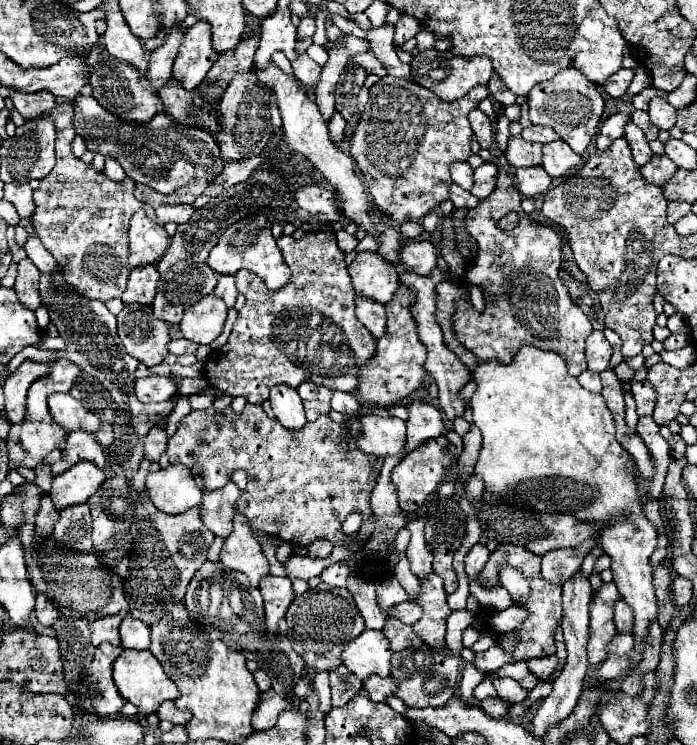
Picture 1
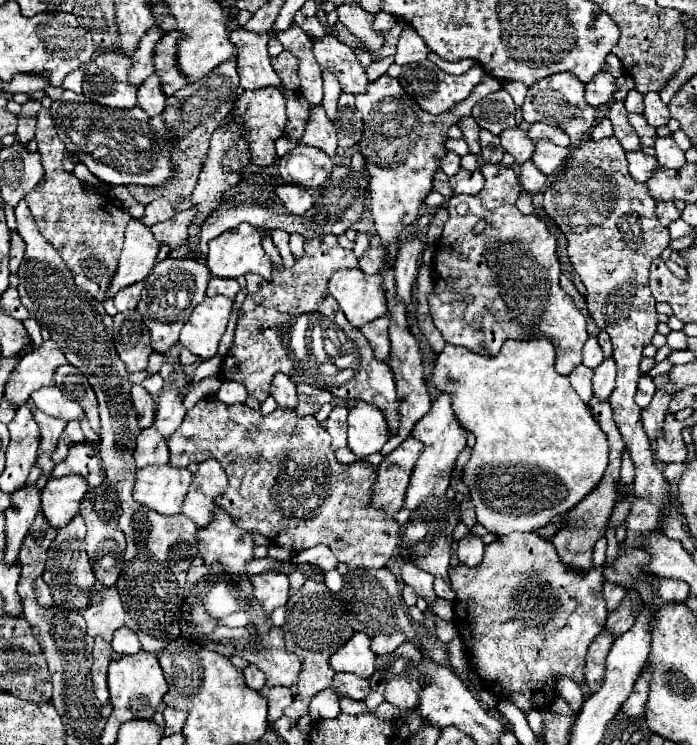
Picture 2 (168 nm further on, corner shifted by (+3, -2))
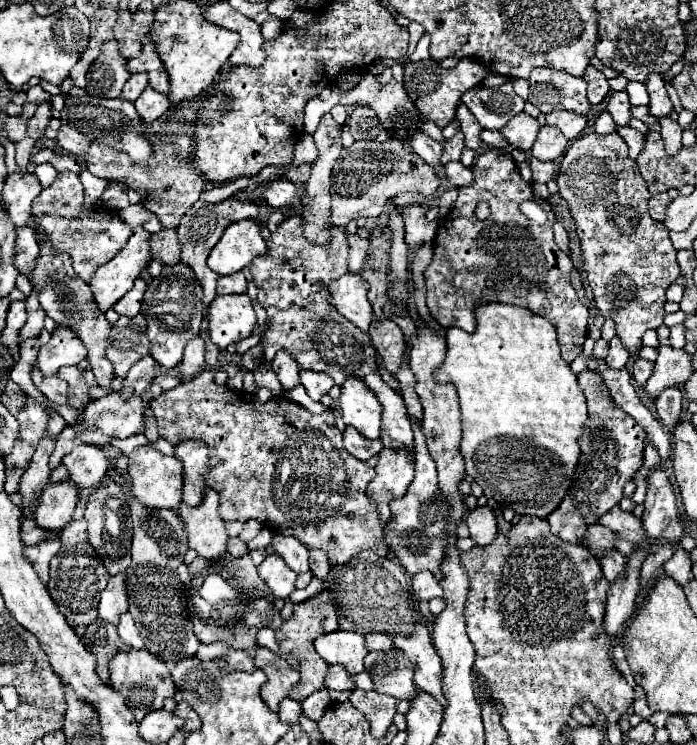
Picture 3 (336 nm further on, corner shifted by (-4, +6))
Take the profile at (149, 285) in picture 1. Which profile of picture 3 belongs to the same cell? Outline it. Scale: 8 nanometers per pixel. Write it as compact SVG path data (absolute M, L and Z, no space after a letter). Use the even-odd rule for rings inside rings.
M137 278L133 290L129 290L129 292L121 298L121 302L117 302L115 310L117 310L119 314L125 314L125 316L135 316L135 314L139 314L145 286L147 286L145 280L143 280L143 278Z

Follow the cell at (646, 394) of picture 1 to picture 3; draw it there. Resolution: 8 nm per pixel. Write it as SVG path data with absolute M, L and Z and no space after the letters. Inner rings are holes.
M639 358L635 362L635 366L633 366L633 384L639 386L639 388L643 388L651 374L653 374L653 362L647 362L647 360Z

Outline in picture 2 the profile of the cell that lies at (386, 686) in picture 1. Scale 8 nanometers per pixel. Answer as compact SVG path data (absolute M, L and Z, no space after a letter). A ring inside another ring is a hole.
M336 672L334 678L332 678L332 690L336 690L336 694L340 694L344 698L364 700L366 692L370 690L370 682L364 680L364 678L358 678L354 674Z

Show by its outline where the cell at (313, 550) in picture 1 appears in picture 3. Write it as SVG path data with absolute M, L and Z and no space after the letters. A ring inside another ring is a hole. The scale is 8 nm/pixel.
M311 550L311 552L309 552L311 572L313 572L317 578L321 578L321 580L324 581L331 567L329 560L327 560L327 554L319 554L319 552L321 552L321 550Z

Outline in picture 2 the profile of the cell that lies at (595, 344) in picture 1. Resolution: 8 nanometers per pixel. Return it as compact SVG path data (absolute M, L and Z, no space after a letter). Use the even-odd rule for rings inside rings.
M588 338L588 342L584 344L584 360L582 364L588 366L588 368L596 368L600 366L604 360L602 356L602 348L598 346L598 340L596 338Z

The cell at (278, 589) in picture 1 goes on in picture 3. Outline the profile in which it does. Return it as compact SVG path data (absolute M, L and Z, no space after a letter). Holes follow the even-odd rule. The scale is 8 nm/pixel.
M277 554L267 556L257 570L259 570L259 576L263 578L263 582L271 588L271 592L273 592L275 598L285 600L285 598L289 598L293 594L297 572L293 572L283 562L281 556L277 556Z

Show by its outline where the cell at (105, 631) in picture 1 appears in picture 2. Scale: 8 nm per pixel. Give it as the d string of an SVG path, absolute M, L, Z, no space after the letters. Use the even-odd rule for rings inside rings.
M102 588L102 600L88 606L82 612L88 634L90 636L102 636L106 642L112 642L112 634L124 626L124 606L118 598L116 588Z

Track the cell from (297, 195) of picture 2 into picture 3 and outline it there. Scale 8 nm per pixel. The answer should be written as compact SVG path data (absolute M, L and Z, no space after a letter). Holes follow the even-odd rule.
M281 178L281 180L275 180L271 182L267 188L265 188L265 194L263 194L265 202L273 208L283 208L283 206L293 206L295 202L301 200L301 190L297 188L297 184Z

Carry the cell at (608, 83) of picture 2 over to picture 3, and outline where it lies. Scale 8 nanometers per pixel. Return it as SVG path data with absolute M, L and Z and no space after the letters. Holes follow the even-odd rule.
M589 66L589 70L585 70L585 82L587 82L587 98L593 106L597 106L607 94L609 94L609 82L605 78L605 74L601 70L597 70L595 66Z

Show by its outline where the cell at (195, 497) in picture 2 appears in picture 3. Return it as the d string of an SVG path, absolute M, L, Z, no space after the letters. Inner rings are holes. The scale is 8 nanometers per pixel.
M189 440L175 446L175 456L183 462L183 502L199 506L205 500L205 472L209 472L209 446Z

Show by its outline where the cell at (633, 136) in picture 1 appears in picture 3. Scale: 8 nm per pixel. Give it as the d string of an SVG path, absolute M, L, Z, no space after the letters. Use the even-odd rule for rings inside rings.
M611 92L607 110L613 116L617 126L629 126L629 122L631 122L631 112L629 112L631 104L629 104L627 92Z

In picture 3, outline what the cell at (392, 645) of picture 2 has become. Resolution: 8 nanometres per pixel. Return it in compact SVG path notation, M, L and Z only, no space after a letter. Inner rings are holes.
M373 632L373 634L365 636L365 646L369 650L389 650L389 648L393 648L393 638L389 634Z

